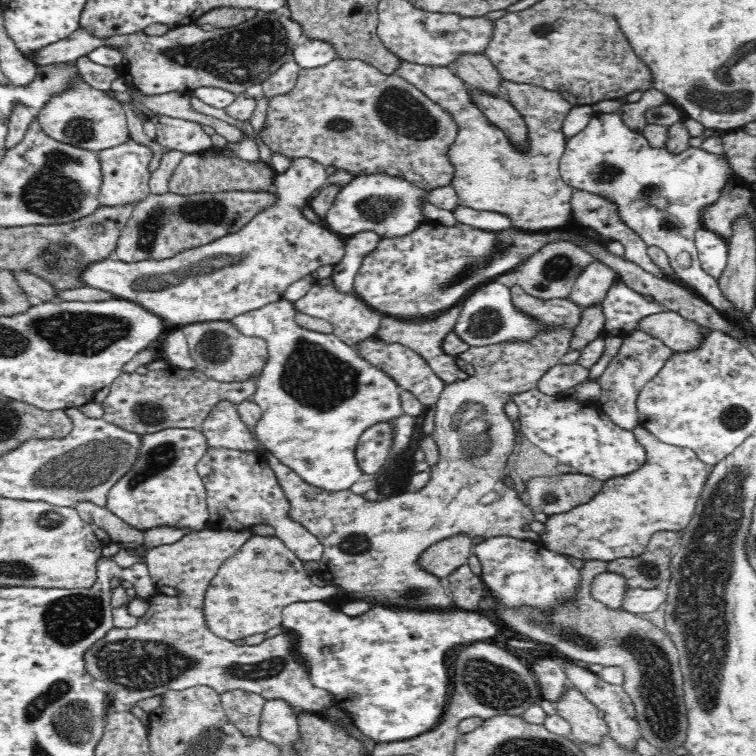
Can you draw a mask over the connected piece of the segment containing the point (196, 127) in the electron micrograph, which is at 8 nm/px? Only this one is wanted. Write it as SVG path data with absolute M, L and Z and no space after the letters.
M156 113L155 117L149 121L156 129L154 140L166 148L181 150L184 153L195 153L213 146L210 136L197 122L172 118L159 113Z

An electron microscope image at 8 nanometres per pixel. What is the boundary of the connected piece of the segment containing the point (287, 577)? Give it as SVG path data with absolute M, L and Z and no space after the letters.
M246 534L240 550L220 565L210 581L204 596L204 619L215 635L234 642L280 625L282 611L293 602L329 600L336 592L336 585L320 588L313 584L303 561L276 535Z

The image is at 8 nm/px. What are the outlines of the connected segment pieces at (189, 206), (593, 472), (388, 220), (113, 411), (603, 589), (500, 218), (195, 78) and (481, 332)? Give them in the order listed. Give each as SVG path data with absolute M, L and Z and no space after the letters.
M168 191L166 194L150 193L134 205L128 222L120 231L116 252L124 262L140 262L142 259L172 258L179 252L199 247L217 238L243 228L250 219L275 201L271 191L228 191L219 193L196 193L181 195Z
M535 387L516 394L514 403L520 410L521 432L532 444L562 464L572 466L572 473L584 474L600 482L636 472L646 462L645 449L631 430L620 428L594 403L557 400Z
M362 174L342 184L326 214L326 224L337 235L351 237L371 230L384 238L406 236L418 229L428 218L422 211L426 191L398 175Z
M174 366L168 367L168 370L165 371L150 370L144 375L136 372L132 372L132 374L123 372L114 380L114 383L110 386L110 394L101 403L102 409L104 409L103 419L140 436L153 434L166 428L194 429L198 424L203 424L212 408L218 405L218 402L226 400L237 406L240 402L250 401L257 390L257 383L256 375L252 375L252 378L248 378L244 382L217 383L207 378L200 370L186 370Z
M608 571L597 574L590 584L591 595L596 600L608 608L619 610L627 588L622 575Z
M458 204L454 208L453 213L457 222L477 228L478 230L502 232L502 230L511 227L511 220L505 214L500 214L499 212L474 210L473 208Z
M257 11L257 15L250 20L241 22L237 26L230 28L218 28L204 32L202 28L196 24L175 26L163 36L148 36L144 35L144 30L141 32L125 35L122 37L111 37L106 39L98 39L88 31L78 28L68 38L53 42L52 44L40 47L32 56L31 61L38 68L48 66L48 64L58 64L60 62L73 62L79 56L86 56L95 48L101 46L116 47L122 52L122 62L117 64L115 70L120 78L130 86L136 89L141 96L154 96L154 94L166 94L166 92L181 92L189 93L196 88L202 86L222 88L229 90L234 94L244 93L250 86L260 83L277 68L280 68L284 63L292 61L293 50L298 44L302 44L304 40L309 40L302 31L301 24L292 21L290 17L280 14L280 12L262 12Z
M495 281L486 282L461 302L460 314L453 330L460 339L464 339L470 346L497 345L502 341L529 341L541 331L543 326L539 322L518 312L512 304L511 292L505 285Z

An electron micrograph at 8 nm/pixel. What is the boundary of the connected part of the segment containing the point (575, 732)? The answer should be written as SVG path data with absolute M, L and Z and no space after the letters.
M572 686L564 696L553 703L557 714L566 719L571 726L571 739L582 744L598 746L608 735L608 725L604 718L598 717L597 706L590 702L577 688Z

